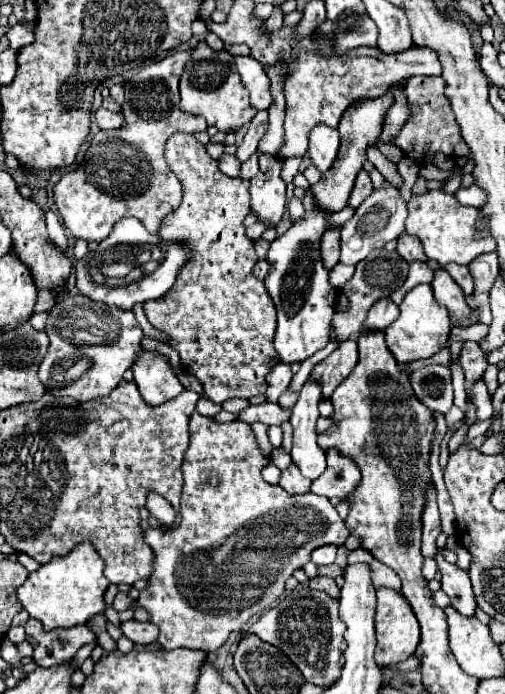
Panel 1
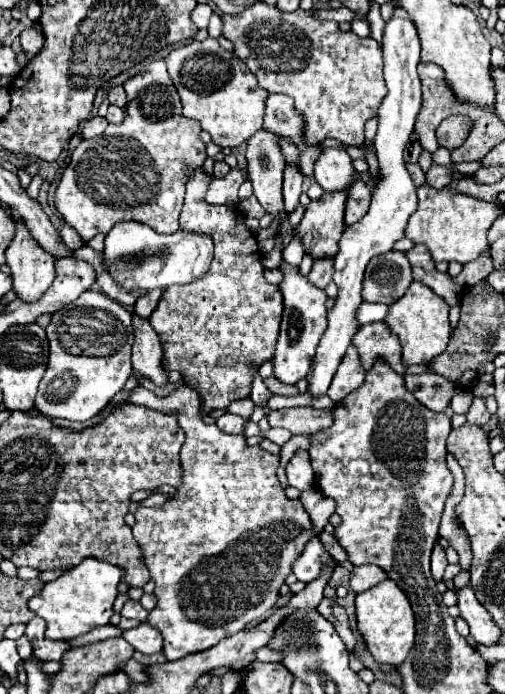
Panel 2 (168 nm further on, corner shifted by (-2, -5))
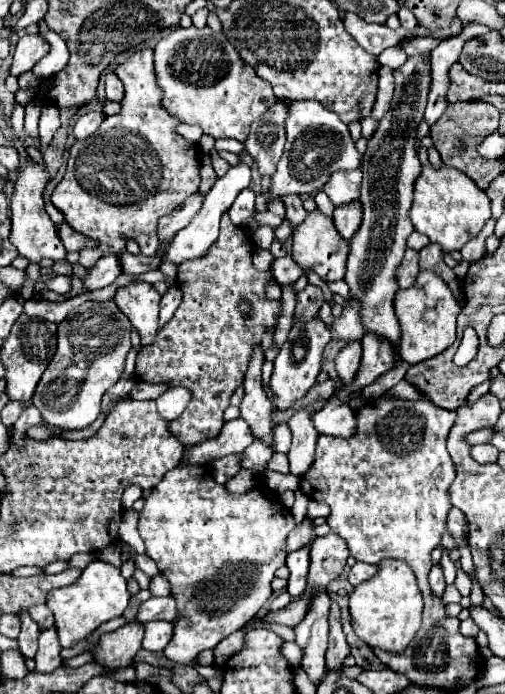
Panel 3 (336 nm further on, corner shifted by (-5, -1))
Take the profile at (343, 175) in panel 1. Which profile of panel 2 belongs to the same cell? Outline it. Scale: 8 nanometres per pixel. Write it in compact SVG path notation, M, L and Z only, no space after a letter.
M347 192L323 194L319 200L313 200L309 204L301 224L293 230L313 260L333 258L335 250L339 250L339 238L345 230L345 200Z

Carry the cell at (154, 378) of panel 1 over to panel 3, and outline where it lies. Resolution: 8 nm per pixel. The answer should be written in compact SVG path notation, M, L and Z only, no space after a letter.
M136 282L118 290L114 296L118 308L130 318L132 326L138 330L140 344L150 346L158 334L158 304L160 296L152 284Z

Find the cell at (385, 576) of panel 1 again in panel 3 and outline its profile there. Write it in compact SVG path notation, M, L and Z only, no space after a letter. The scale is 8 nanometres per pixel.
M356 562L350 570L350 584L358 586L370 578L374 578L374 574L378 572L376 564L364 564L364 562Z

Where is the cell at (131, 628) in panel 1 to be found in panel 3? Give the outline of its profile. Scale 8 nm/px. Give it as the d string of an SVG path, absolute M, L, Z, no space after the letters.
M162 620L146 622L146 624L142 624L142 630L144 630L142 648L150 650L150 652L164 650L172 638L172 624L170 622L162 622Z

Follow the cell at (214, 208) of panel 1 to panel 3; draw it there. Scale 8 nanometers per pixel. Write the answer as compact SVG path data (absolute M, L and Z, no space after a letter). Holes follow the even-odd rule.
M228 212L222 214L220 222L220 238L214 244L214 250L206 254L204 260L198 262L186 262L178 266L178 288L182 290L182 302L170 322L166 322L158 338L154 340L154 346L146 346L136 356L136 372L134 376L138 380L146 382L168 382L172 386L186 386L192 392L192 402L184 410L184 414L170 422L170 430L182 444L198 444L210 438L216 438L222 428L222 414L226 406L230 404L230 396L238 386L242 386L242 380L248 370L248 362L252 356L254 346L258 346L266 332L274 332L280 312L282 312L282 300L270 300L266 296L266 284L272 282L272 274L268 270L256 270L252 264L256 244L252 242L250 234L242 228L232 224ZM240 302L246 302L250 306L248 312L240 310Z

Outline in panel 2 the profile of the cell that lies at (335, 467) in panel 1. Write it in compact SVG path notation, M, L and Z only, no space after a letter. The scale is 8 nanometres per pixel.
M311 488L311 490L301 492L301 502L303 502L303 508L307 510L315 530L323 532L325 524L329 522L329 516L335 512L335 500L325 498L319 490Z

